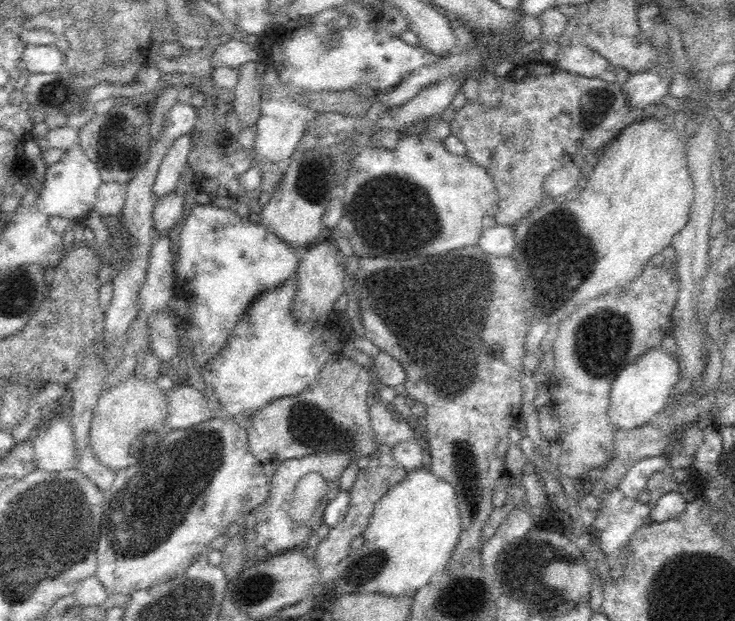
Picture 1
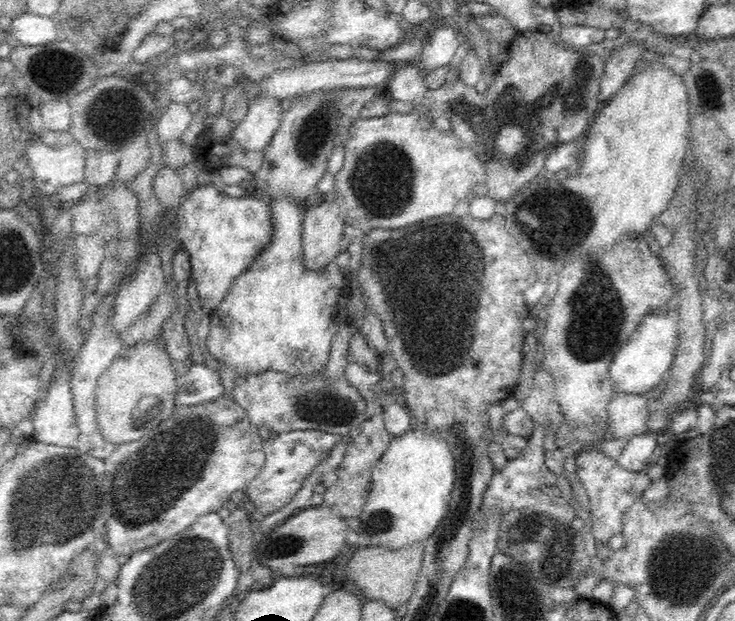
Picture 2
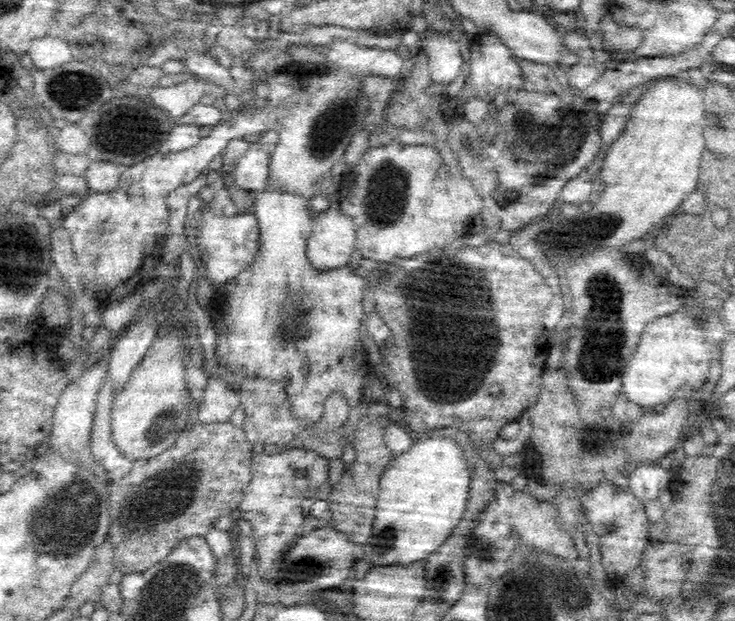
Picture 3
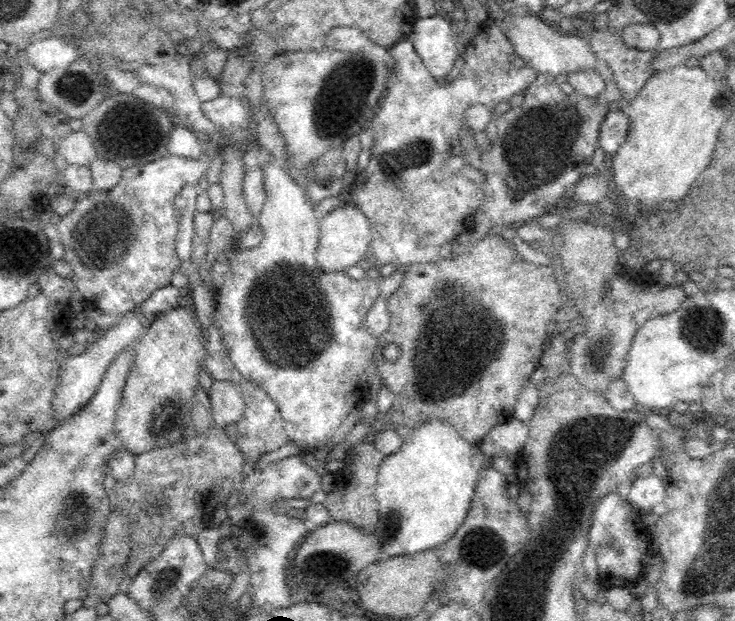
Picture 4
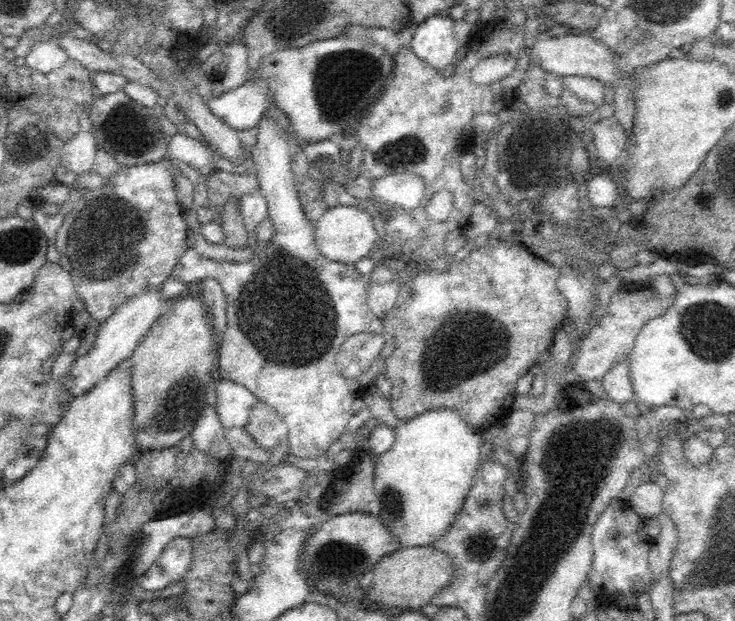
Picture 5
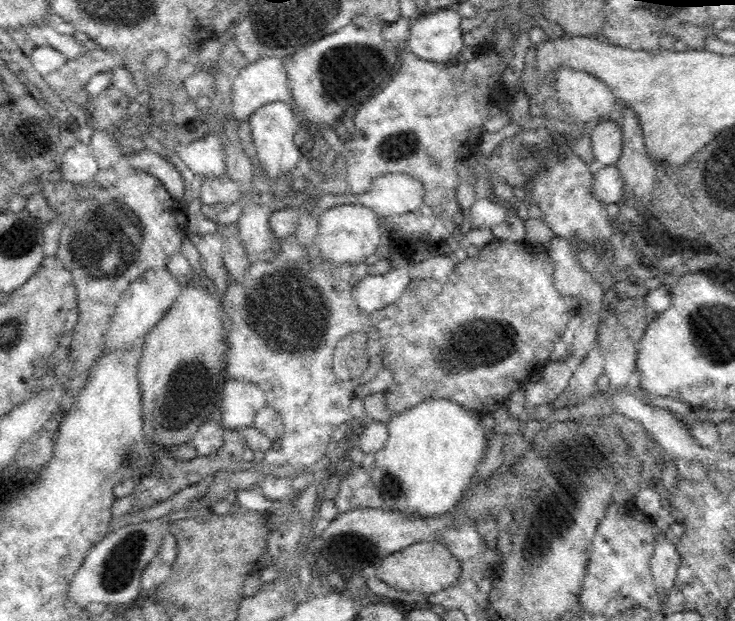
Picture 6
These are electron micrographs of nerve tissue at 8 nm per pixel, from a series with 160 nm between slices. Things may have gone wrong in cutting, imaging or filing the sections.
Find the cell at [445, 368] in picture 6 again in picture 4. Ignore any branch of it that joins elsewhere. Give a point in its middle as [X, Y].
[470, 331]

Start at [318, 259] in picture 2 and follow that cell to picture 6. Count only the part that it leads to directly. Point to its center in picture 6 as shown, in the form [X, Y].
[349, 234]

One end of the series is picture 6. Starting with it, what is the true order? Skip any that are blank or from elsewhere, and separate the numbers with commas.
6, 5, 4, 3, 2, 1

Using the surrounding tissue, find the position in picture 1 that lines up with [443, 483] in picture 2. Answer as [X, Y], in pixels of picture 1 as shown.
[447, 512]

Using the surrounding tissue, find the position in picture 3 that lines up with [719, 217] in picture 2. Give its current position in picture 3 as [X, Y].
[726, 240]

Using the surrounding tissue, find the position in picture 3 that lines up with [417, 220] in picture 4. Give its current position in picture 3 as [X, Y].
[412, 219]

